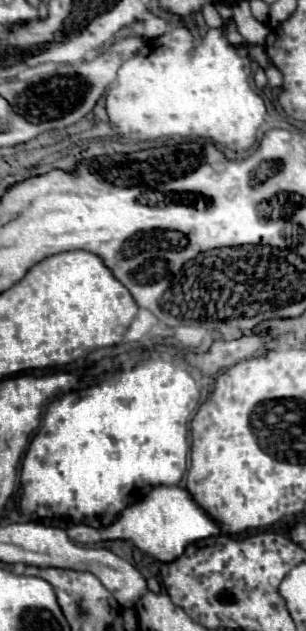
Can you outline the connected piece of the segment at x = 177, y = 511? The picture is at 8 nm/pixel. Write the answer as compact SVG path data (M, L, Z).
M164 485L154 487L146 495L146 499L142 499L140 503L126 507L116 519L116 523L112 523L110 527L94 529L94 527L84 527L84 525L74 525L68 529L70 539L74 539L76 543L98 543L106 539L132 541L136 547L154 555L162 563L178 559L190 541L198 541L198 539L212 537L218 533L220 533L218 523L210 519L210 515L190 497L186 489L164 487Z

